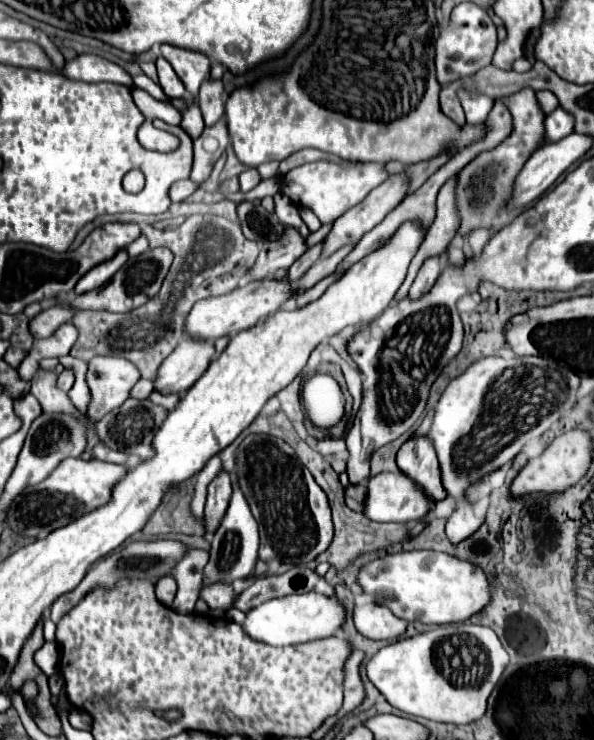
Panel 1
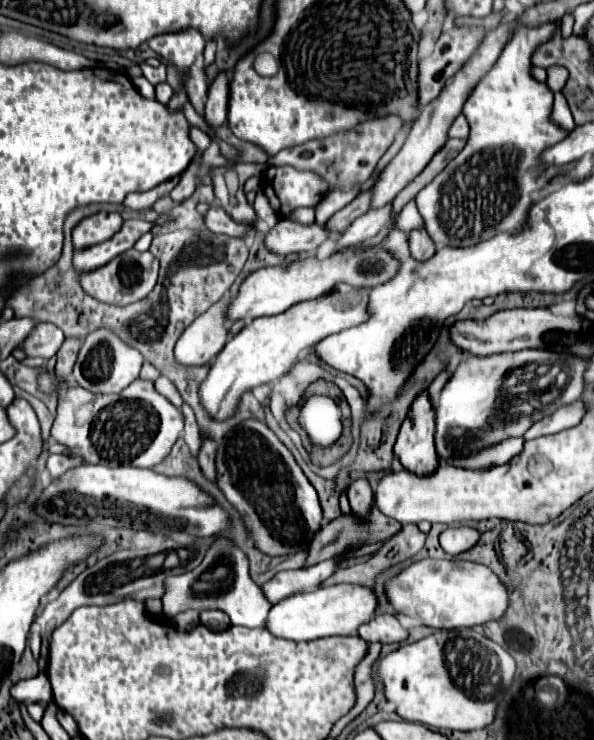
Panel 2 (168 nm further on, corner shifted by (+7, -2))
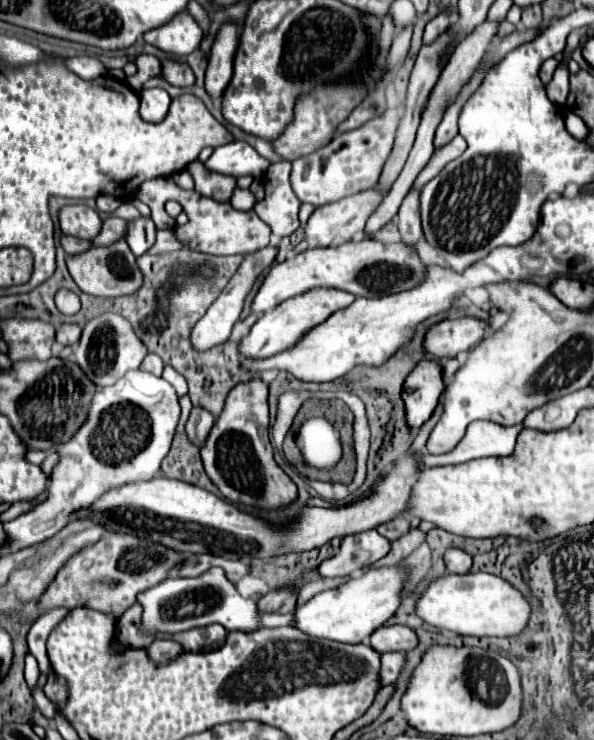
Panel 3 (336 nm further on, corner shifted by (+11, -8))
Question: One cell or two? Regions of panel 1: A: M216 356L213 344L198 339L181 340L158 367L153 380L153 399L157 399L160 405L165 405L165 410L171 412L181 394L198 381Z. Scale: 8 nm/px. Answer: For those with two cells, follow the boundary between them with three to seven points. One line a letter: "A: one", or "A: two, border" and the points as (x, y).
A: two, border (154, 391), (156, 390), (170, 396), (174, 393), (180, 395)

